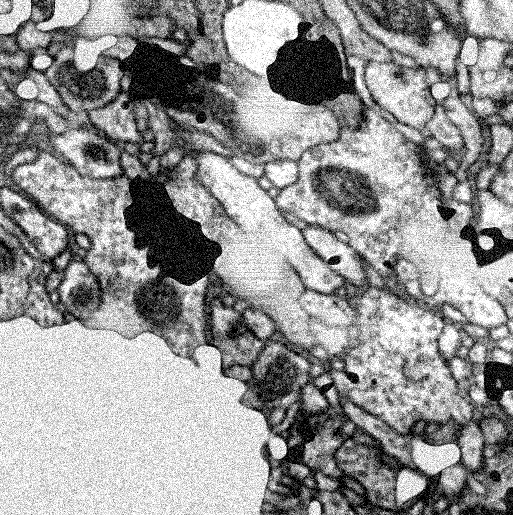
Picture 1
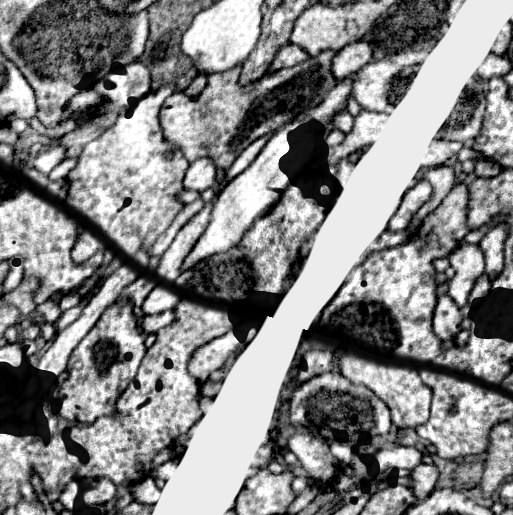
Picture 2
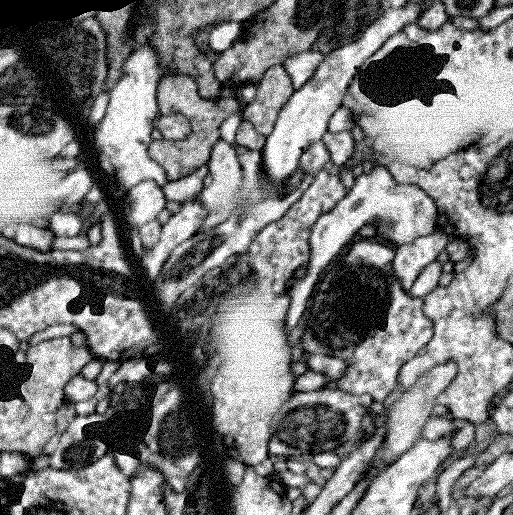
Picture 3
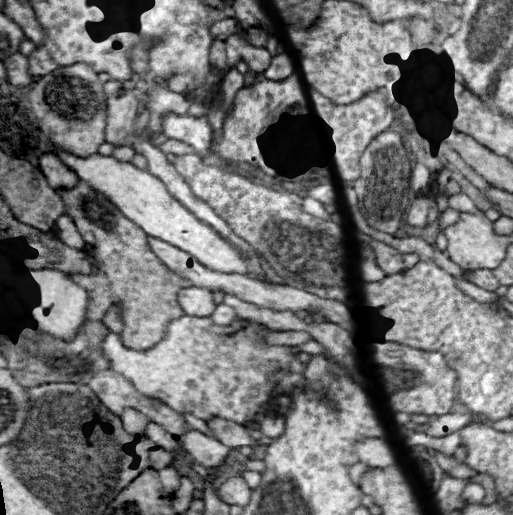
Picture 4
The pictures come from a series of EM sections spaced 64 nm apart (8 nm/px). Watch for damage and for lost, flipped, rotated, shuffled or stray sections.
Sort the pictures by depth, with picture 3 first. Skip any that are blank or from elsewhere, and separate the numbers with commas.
3, 4, 2, 1

